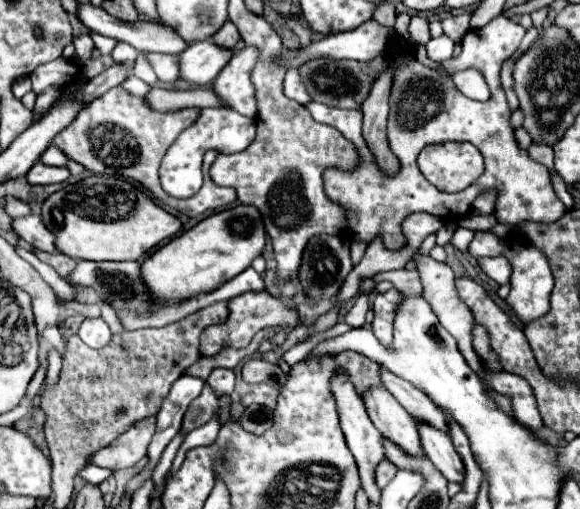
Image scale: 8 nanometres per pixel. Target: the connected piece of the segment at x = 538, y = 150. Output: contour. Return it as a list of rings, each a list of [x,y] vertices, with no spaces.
[[[530,145],[528,155],[536,161],[542,163],[548,171],[554,171],[554,161],[552,161],[552,149],[548,145]]]

